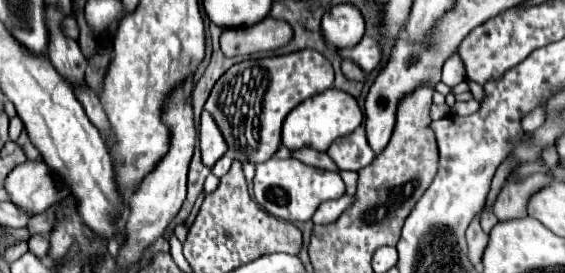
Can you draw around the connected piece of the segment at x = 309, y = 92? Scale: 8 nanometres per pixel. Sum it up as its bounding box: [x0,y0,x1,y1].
[203,50,333,164]

